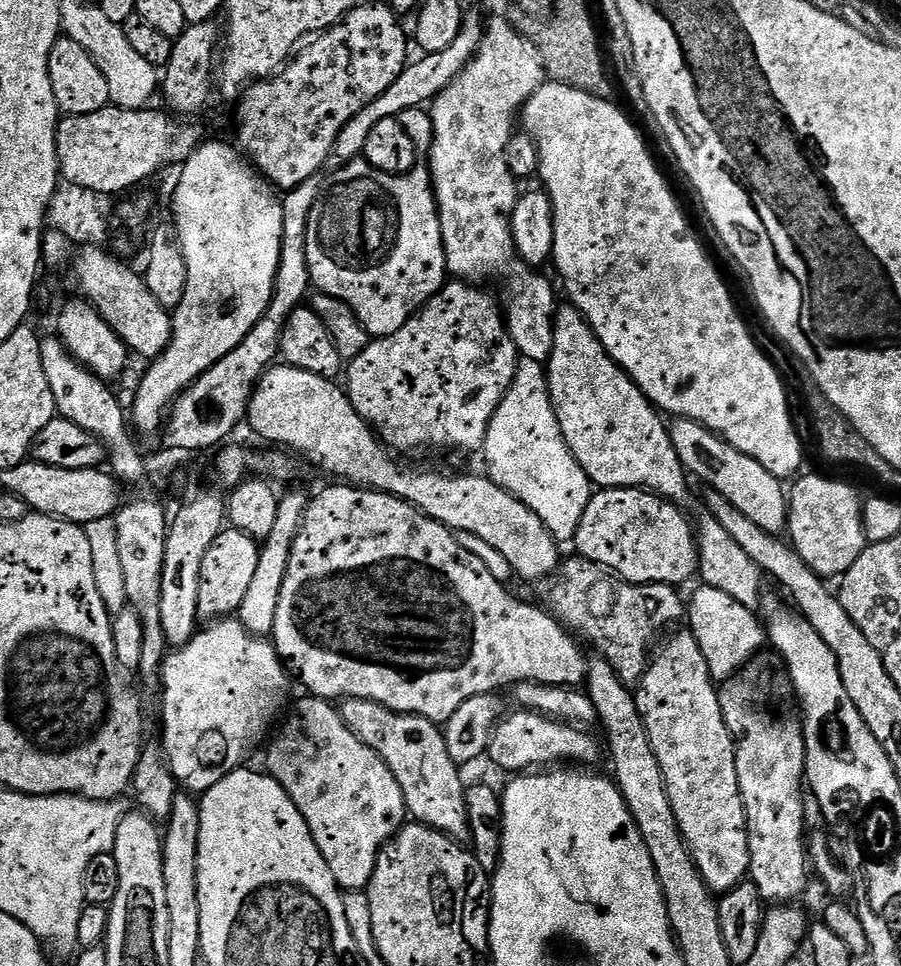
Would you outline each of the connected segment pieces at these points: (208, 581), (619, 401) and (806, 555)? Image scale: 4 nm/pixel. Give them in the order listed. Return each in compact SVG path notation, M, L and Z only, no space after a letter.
M231 526L225 527L202 560L198 582L198 621L215 622L239 613L242 598L246 598L250 581L256 573L259 553L260 544L256 539Z
M557 307L556 315L552 317L552 329L554 346L546 361L550 402L554 406L554 414L558 414L558 426L562 426L562 438L566 438L570 454L574 454L582 470L586 470L593 485L600 490L642 488L645 492L655 492L674 504L687 505L689 477L672 445L669 425L656 405L650 403L640 387L617 366L614 358L610 358L606 346L602 346L584 315L576 308Z
M803 476L790 488L787 539L810 570L825 578L839 577L848 572L854 562L858 562L869 545L862 522L862 496L844 480L831 480L828 476Z

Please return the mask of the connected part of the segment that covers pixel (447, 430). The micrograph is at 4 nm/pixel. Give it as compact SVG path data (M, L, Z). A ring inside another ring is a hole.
M471 282L445 283L444 287L415 316L410 317L406 326L402 326L402 330L389 336L373 339L372 343L366 346L366 350L362 350L362 354L358 354L358 358L354 358L347 365L348 384L346 383L346 391L350 402L354 406L354 410L358 410L361 418L367 420L373 429L378 430L381 441L389 449L395 450L397 453L399 453L398 451L412 452L415 448L432 448L435 444L445 444L446 447L457 448L460 452L479 453L483 449L486 430L490 426L490 418L494 418L506 390L510 390L516 377L516 368L522 359L516 350L516 344L513 342L511 334L508 332L508 325L497 297L495 300L490 293L483 292L484 290L483 287Z

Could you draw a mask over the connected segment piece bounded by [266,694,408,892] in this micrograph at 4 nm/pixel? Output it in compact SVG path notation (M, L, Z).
M311 694L305 697L305 700L300 700L293 706L292 713L290 708L283 717L284 725L275 729L276 737L274 732L267 741L266 771L279 782L282 790L286 790L286 794L290 794L302 818L306 818L312 840L318 846L322 858L326 858L326 866L330 866L330 874L334 874L336 883L341 889L363 892L374 874L378 854L406 823L408 807L402 786L398 786L398 778L390 774L390 766L386 766L386 762L382 762L382 758L374 750L370 750L370 746L363 744L358 734L350 730L350 726L346 726L335 703Z

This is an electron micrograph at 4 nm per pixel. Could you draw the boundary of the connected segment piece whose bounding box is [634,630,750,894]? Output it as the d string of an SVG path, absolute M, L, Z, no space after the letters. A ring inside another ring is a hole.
M683 631L674 633L664 645L661 643L651 653L650 663L644 669L644 677L634 695L640 717L646 726L646 734L650 738L650 746L654 746L654 758L658 758L658 766L662 766L666 790L670 794L670 806L674 806L674 818L678 818L682 838L688 843L690 854L708 889L714 894L723 894L745 883L748 876L748 819L738 786L736 741L724 721L717 681L712 679L706 658L702 658L702 650L691 631Z

